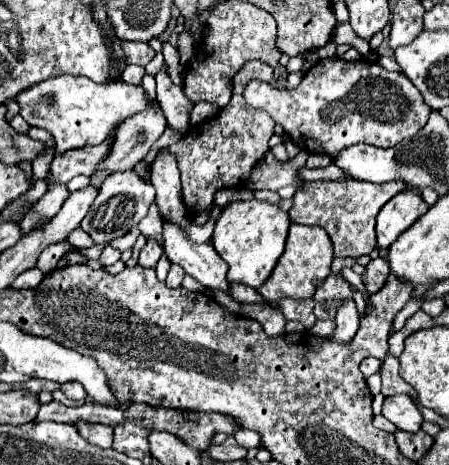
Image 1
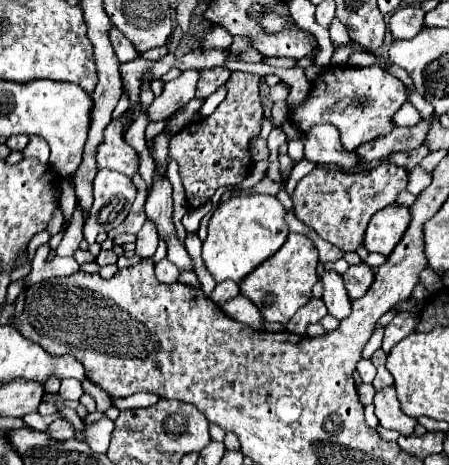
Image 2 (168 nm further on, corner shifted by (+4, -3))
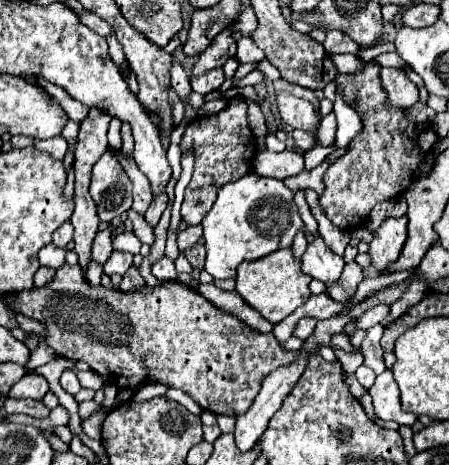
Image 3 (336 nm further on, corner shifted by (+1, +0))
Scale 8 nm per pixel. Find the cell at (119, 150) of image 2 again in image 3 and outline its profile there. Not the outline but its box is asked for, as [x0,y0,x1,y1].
[115,152,153,216]

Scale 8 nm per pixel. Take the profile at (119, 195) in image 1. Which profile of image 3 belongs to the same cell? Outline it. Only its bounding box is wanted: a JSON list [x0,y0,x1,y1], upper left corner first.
[89,150,131,222]

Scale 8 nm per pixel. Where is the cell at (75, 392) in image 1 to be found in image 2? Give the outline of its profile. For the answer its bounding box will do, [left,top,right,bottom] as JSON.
[58,379,84,401]

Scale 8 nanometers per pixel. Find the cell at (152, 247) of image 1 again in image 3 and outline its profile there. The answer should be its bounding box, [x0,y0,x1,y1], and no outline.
[147,192,167,226]

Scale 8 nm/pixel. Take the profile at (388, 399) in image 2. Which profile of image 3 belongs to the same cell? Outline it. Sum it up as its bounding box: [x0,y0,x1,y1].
[369,370,417,426]

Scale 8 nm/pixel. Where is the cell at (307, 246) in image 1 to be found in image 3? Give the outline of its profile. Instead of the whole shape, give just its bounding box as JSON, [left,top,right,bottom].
[235,248,311,324]

